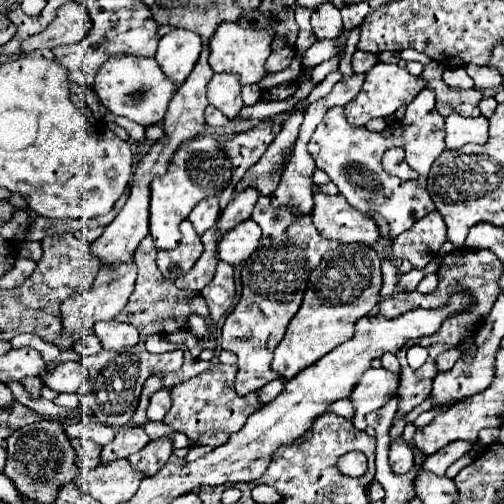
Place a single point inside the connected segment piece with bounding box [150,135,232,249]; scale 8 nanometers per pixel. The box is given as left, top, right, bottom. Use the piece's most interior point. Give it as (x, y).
(198, 169)

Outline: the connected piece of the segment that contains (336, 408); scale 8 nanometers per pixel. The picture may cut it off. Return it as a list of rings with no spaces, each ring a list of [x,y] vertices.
[[[348,398],[330,403],[330,411],[336,413],[336,415],[342,415],[342,417],[346,417],[348,420],[351,420],[354,415],[354,408],[348,403]]]

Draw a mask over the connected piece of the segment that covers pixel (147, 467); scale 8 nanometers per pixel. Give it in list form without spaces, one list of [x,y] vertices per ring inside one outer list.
[[[160,437],[150,441],[144,449],[140,449],[140,453],[134,453],[128,457],[130,467],[134,467],[136,471],[142,471],[144,475],[154,475],[172,455],[172,441],[168,437]]]

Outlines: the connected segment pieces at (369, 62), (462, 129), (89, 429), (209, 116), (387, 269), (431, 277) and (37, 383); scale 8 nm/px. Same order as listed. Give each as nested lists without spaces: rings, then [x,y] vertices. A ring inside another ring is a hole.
[[[356,51],[352,57],[352,67],[356,73],[366,73],[374,63],[378,63],[378,55],[368,51]]]
[[[462,115],[446,117],[446,149],[460,149],[466,143],[484,145],[488,141],[488,121],[484,115],[466,119]]]
[[[88,419],[88,421],[70,421],[66,423],[66,435],[70,439],[80,439],[80,441],[94,441],[98,445],[108,445],[114,435],[116,435],[116,429],[104,425],[104,423],[98,423],[94,419]]]
[[[208,105],[206,107],[206,123],[210,125],[210,127],[222,127],[222,125],[226,125],[230,119],[222,113],[222,111],[218,111],[216,107],[212,107],[212,105]]]
[[[390,259],[382,261],[382,289],[380,289],[380,297],[386,299],[388,295],[392,295],[392,291],[396,291],[396,283],[398,283],[398,269],[396,263]]]
[[[428,273],[420,283],[418,283],[418,293],[432,293],[438,287],[438,275],[436,273]]]
[[[26,377],[20,381],[24,385],[24,389],[30,393],[30,397],[40,397],[40,389],[44,387],[40,377]]]

